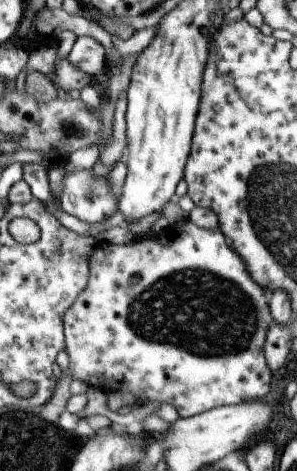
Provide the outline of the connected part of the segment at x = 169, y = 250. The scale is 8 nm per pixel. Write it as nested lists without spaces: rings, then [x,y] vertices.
[[[186,219],[178,227],[156,235],[136,238],[124,245],[99,241],[91,253],[89,266],[91,274],[87,288],[65,313],[66,352],[74,379],[82,380],[92,387],[99,387],[107,394],[113,391],[134,393],[138,402],[157,401],[159,404],[172,404],[182,418],[196,416],[212,408],[238,405],[242,402],[256,402],[268,393],[271,373],[266,367],[262,346],[266,330],[273,319],[264,301],[263,289],[252,281],[242,257],[230,247],[228,239],[222,235],[220,230],[205,230]]]

